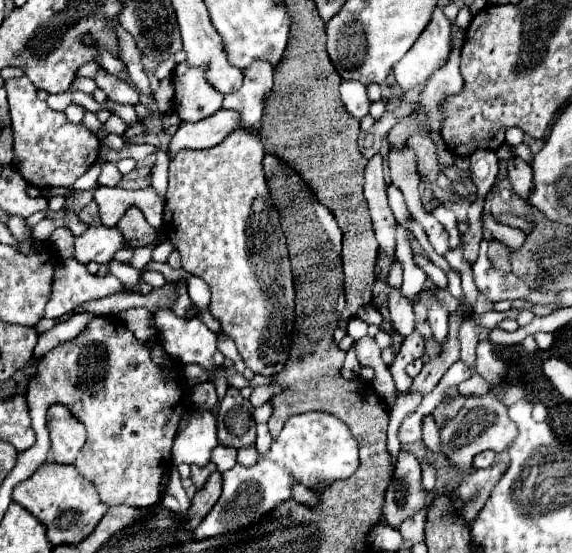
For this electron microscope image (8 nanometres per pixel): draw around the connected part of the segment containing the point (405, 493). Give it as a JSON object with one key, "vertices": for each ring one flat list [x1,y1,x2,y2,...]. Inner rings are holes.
{"vertices":[[401,451,395,477,391,479,389,489,385,493,383,517,391,527,399,529,399,525,407,517,413,517,423,507,425,507,425,491,421,485,419,461,411,453]]}

